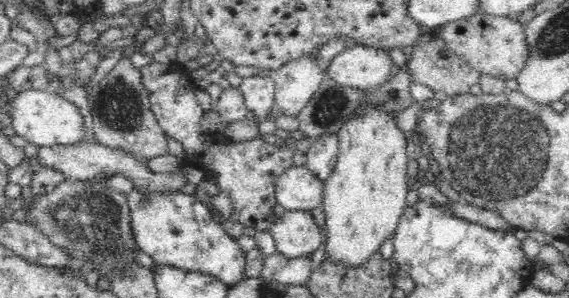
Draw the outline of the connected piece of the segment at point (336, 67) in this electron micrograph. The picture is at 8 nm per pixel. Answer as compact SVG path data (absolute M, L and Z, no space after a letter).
M346 47L333 57L329 66L329 77L342 86L364 91L379 89L397 71L396 59L389 55L387 51L375 47Z

